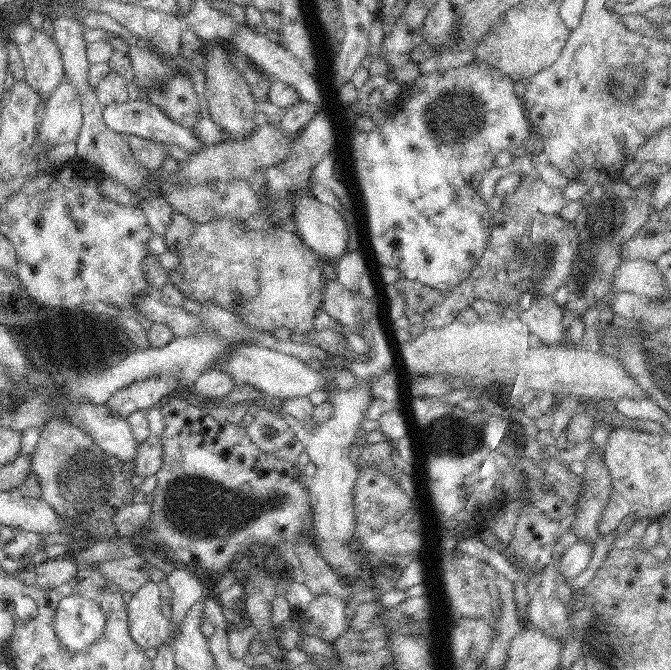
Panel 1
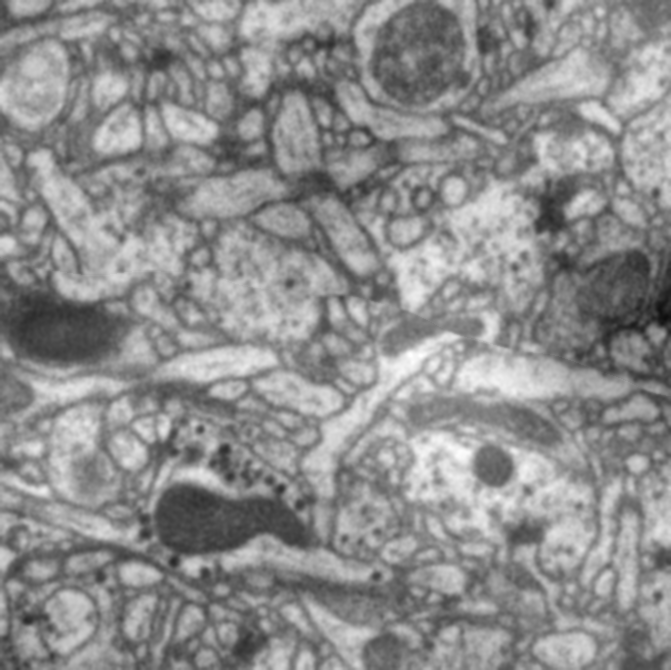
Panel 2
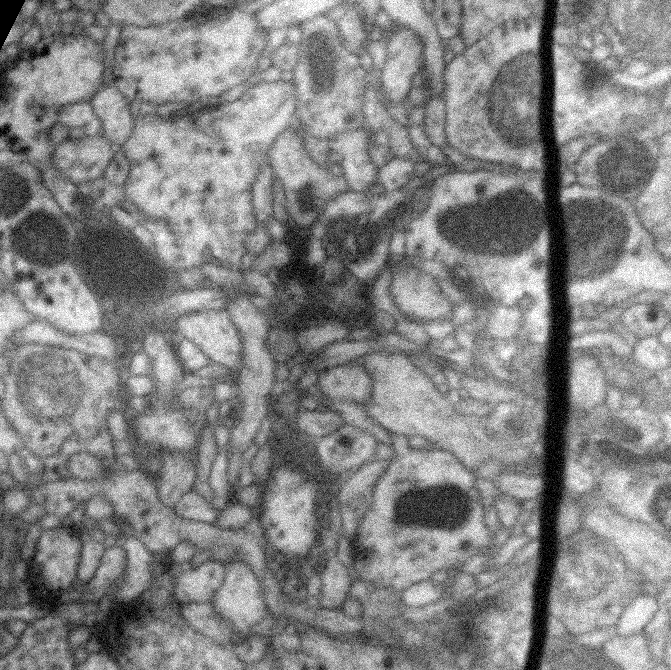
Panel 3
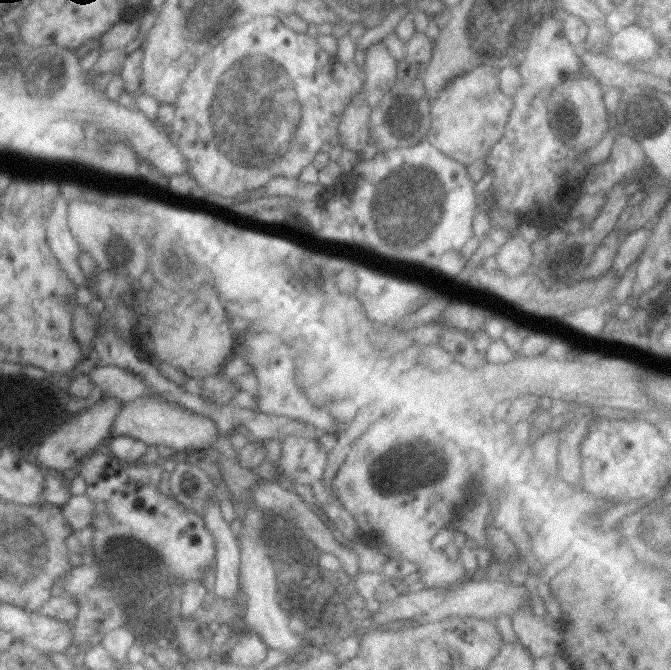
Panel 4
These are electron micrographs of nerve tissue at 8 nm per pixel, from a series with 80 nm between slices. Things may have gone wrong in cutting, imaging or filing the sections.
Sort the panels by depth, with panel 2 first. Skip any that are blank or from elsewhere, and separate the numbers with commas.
2, 1, 4, 3

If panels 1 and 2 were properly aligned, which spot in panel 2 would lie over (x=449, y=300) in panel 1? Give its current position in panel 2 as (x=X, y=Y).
(x=522, y=333)

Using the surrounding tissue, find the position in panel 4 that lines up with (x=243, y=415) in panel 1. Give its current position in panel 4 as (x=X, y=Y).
(x=165, y=475)

